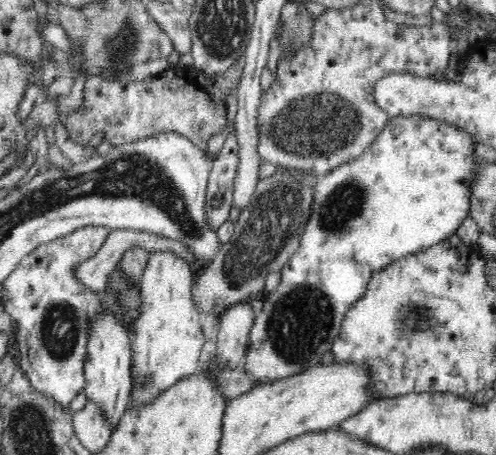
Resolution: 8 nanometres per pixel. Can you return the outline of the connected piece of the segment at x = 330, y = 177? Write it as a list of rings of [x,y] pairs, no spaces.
[[[425,115],[394,116],[390,118],[390,121],[385,130],[378,134],[377,139],[362,153],[362,156],[346,161],[334,167],[324,176],[317,178],[317,184],[313,187],[312,214],[310,214],[310,218],[304,226],[298,250],[292,256],[289,256],[288,260],[282,265],[280,284],[276,287],[276,290],[266,296],[264,308],[256,316],[256,322],[252,324],[250,330],[248,348],[242,361],[244,363],[242,371],[253,378],[257,386],[261,385],[260,380],[266,380],[266,378],[272,381],[286,379],[321,365],[322,357],[328,350],[331,350],[332,344],[340,332],[343,316],[357,300],[362,298],[362,294],[366,292],[369,280],[374,272],[381,271],[382,268],[389,266],[403,256],[425,251],[432,245],[438,244],[442,239],[456,233],[459,224],[469,216],[469,196],[471,193],[469,182],[475,177],[475,172],[479,167],[479,164],[476,163],[473,146],[478,142],[475,142],[469,134],[454,128],[454,125],[442,124],[441,120]]]

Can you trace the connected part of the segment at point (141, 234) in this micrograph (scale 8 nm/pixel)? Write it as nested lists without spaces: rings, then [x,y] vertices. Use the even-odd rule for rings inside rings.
[[[116,229],[111,230],[103,242],[100,250],[89,259],[82,261],[75,266],[73,275],[78,282],[81,282],[84,286],[87,286],[90,290],[93,290],[97,296],[102,296],[106,290],[107,276],[114,270],[114,264],[118,264],[118,260],[122,260],[123,254],[130,247],[142,247],[148,252],[150,251],[172,251],[176,255],[180,255],[186,262],[194,262],[198,264],[198,260],[194,259],[193,255],[190,255],[190,250],[187,247],[182,247],[178,240],[174,240],[165,236],[160,236],[154,233],[148,233],[144,231],[135,231],[132,229]]]

